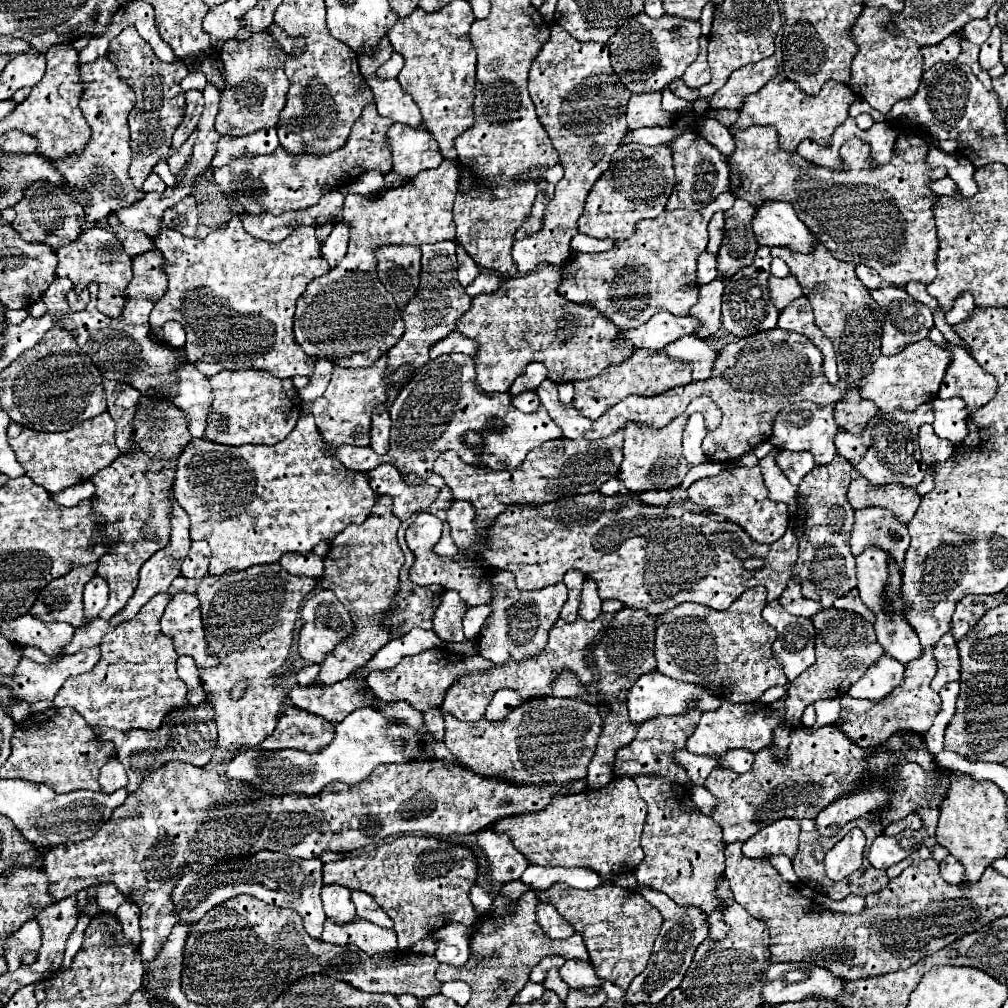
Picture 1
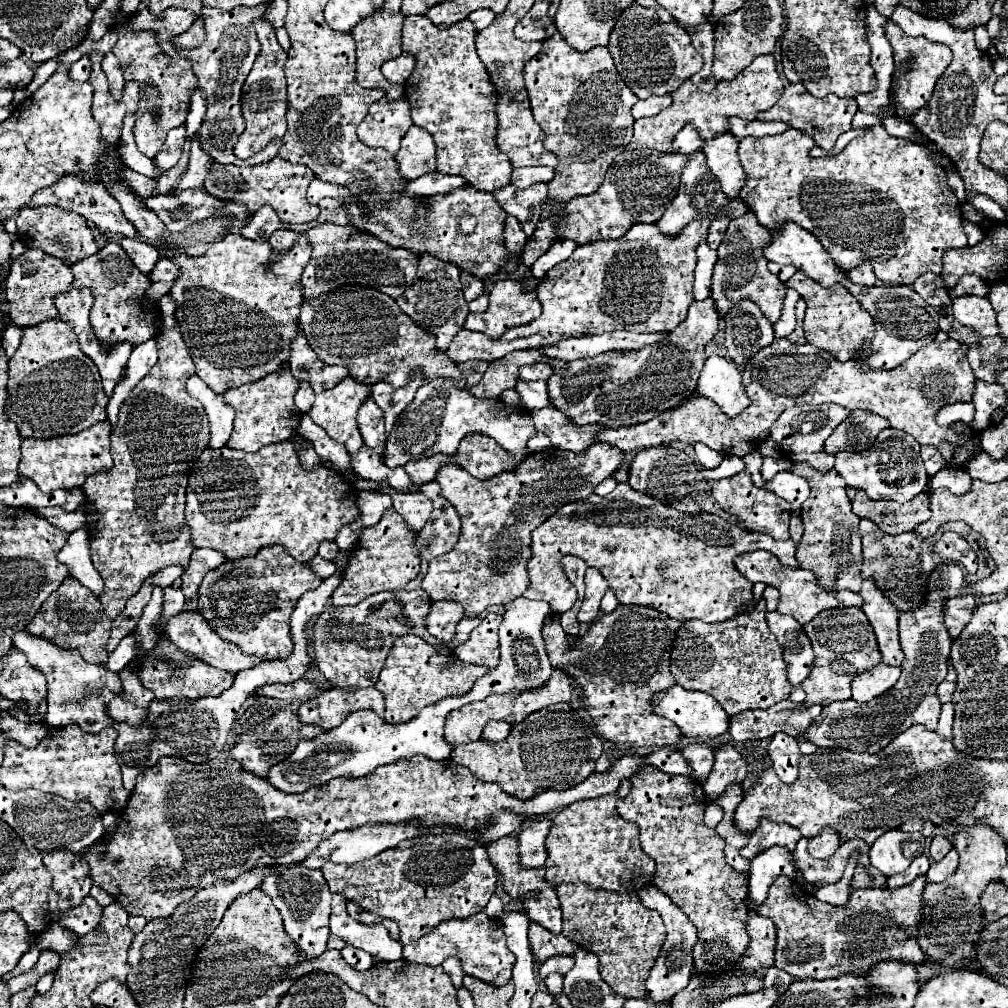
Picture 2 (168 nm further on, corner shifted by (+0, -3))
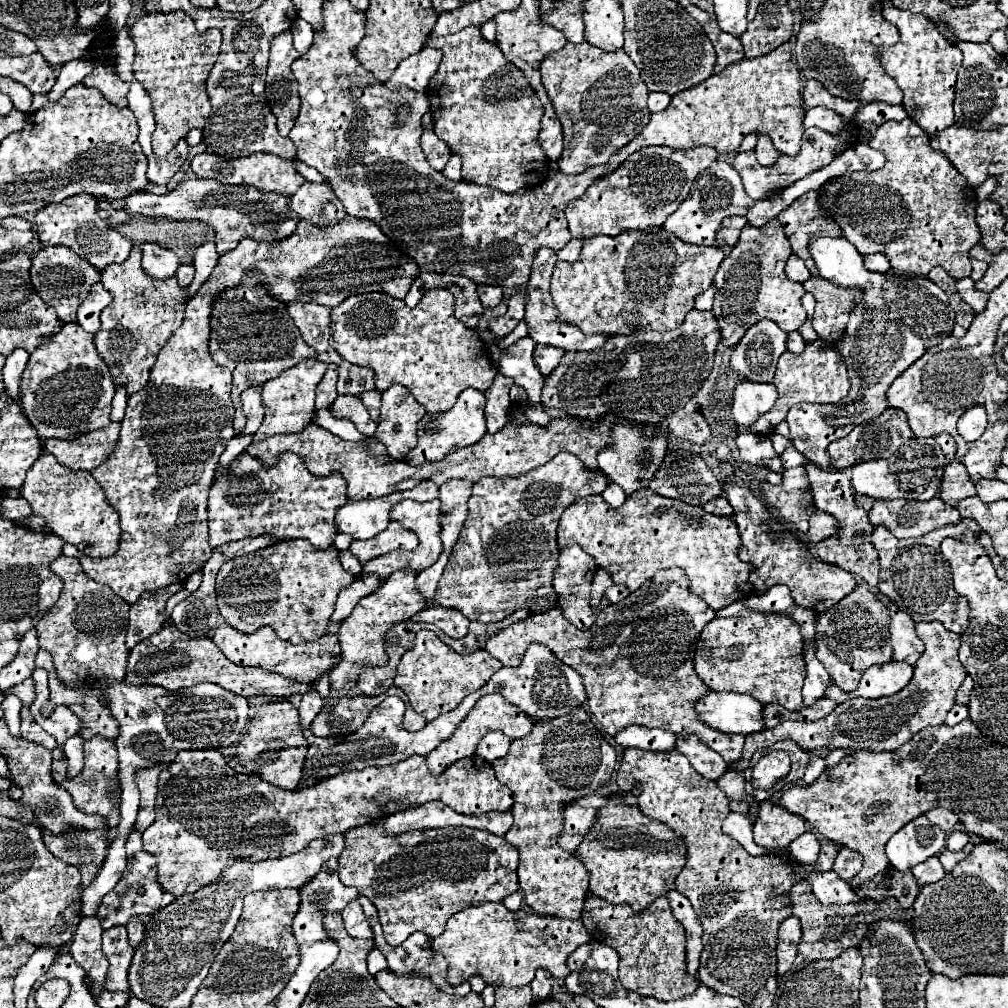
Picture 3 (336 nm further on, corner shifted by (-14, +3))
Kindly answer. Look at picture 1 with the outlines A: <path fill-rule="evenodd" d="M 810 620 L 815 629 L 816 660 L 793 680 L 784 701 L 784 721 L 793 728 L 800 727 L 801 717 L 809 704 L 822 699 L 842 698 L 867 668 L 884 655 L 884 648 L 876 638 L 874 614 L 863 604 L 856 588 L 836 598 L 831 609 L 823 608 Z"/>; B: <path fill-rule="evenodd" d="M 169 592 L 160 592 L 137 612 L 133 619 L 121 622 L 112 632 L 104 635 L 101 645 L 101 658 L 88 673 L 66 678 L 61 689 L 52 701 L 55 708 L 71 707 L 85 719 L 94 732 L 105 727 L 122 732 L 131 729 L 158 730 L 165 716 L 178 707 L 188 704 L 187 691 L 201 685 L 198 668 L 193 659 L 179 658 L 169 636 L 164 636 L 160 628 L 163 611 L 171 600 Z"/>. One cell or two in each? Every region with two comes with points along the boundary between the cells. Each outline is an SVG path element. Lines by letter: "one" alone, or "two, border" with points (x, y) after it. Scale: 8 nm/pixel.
A: two, border (832, 607), (852, 610), (873, 623)
B: two, border (179, 658), (176, 663), (176, 673), (188, 689)

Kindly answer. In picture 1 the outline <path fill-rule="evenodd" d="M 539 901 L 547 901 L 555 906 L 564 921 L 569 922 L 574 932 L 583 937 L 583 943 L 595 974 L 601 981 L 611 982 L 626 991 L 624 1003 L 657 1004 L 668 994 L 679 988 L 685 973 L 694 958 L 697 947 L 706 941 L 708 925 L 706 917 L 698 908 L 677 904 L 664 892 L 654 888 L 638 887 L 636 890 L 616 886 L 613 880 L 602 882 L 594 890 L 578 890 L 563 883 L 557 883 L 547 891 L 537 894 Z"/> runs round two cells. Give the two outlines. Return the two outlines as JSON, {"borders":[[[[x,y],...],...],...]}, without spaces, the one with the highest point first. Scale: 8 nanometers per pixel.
{"borders":[[[[613,880],[602,882],[594,890],[578,890],[557,883],[537,895],[539,901],[553,904],[573,931],[582,935],[597,977],[627,991],[649,962],[655,939],[663,925],[659,910],[646,902],[638,891],[616,886]]],[[[638,887],[636,891],[645,898],[646,902],[659,910],[663,925],[655,939],[647,967],[629,985],[624,1003],[630,1005],[657,1004],[683,983],[697,947],[707,940],[708,925],[706,925],[704,913],[698,908],[680,906],[667,894],[658,892],[654,888]]]]}

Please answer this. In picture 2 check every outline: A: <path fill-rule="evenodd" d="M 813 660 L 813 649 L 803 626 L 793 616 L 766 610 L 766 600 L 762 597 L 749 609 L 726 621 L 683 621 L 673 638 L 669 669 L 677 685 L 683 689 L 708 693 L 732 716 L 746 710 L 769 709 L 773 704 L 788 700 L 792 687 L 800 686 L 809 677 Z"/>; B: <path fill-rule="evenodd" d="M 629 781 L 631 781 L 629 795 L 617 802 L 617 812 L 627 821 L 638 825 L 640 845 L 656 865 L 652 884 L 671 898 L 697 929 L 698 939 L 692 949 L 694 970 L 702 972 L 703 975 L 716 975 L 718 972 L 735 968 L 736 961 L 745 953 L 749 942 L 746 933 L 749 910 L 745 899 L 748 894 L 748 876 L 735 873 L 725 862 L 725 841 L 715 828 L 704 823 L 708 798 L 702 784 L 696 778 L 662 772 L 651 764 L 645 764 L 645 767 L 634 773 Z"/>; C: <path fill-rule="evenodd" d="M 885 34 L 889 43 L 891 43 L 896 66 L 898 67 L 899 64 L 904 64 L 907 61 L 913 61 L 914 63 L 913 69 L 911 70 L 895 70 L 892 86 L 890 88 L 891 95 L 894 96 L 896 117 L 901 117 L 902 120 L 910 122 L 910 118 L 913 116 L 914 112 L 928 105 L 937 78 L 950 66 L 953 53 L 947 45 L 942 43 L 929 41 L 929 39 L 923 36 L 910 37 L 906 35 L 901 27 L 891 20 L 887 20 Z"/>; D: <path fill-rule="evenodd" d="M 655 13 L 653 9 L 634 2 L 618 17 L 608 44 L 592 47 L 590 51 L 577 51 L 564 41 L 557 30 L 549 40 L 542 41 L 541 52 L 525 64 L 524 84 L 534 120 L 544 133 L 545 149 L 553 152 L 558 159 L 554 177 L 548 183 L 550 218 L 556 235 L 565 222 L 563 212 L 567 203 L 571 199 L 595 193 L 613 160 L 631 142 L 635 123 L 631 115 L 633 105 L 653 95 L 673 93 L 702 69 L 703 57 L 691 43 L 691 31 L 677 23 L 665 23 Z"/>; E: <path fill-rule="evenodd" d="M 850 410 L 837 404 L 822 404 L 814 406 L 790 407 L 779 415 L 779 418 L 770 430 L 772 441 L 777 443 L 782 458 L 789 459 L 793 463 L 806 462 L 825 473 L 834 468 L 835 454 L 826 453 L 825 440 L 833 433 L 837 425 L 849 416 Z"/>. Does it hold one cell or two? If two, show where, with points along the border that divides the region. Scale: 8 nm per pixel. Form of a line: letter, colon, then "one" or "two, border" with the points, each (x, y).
A: two, border (766, 610), (764, 614), (766, 625), (781, 647), (786, 677), (792, 686)
B: one
C: one
D: two, border (606, 45), (620, 79), (639, 100)
E: one

